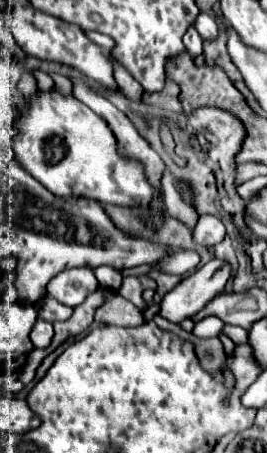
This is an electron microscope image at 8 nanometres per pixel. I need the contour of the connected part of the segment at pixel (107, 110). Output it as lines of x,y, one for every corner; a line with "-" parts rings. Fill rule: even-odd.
71,79
73,83
73,95
89,105
95,113
99,113
115,133
121,153
127,153
129,157
139,157
143,165
147,165
147,173
151,173
151,181
161,181
165,163
161,157
151,149
151,145
137,133
135,125
127,119
123,111
119,111
109,99
105,99
101,93
93,91
83,79

